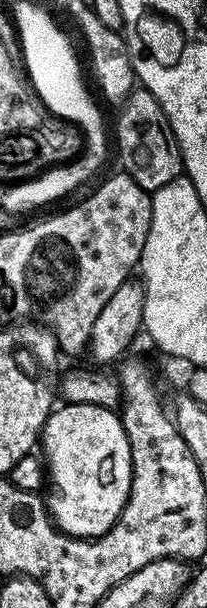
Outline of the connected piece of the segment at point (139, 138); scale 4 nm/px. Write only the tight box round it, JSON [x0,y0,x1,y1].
[114,88,184,192]

